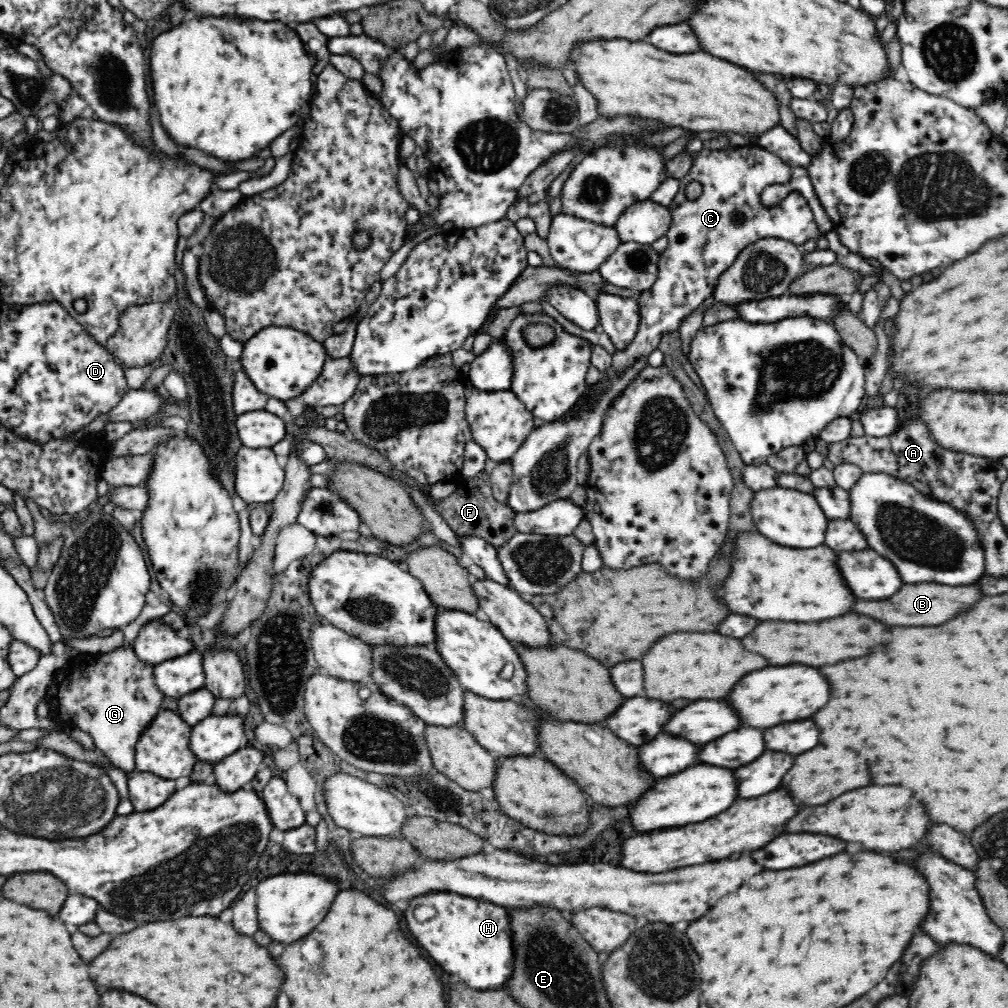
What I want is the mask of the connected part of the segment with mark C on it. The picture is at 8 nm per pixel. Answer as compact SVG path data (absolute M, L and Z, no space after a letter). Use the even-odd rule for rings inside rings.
M757 145L727 146L703 150L695 155L690 172L679 180L678 194L668 206L672 225L666 232L668 246L659 254L656 280L652 288L637 297L641 318L639 330L628 348L616 349L612 364L602 372L602 379L613 379L631 367L637 358L647 360L664 334L678 331L682 320L714 294L720 274L734 264L748 244L764 238L776 238L801 246L806 240L818 240L824 234L816 225L808 201L799 191L788 192L779 204L772 204L771 208L762 205L762 190L770 184L786 186L791 176L792 166ZM694 180L702 185L702 194L696 200L689 200L684 190ZM738 214L743 214L744 224L735 222L734 216Z

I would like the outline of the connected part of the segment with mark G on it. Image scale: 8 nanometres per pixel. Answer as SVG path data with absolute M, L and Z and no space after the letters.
M124 645L109 653L81 653L75 660L70 658L54 673L45 700L52 709L55 720L60 723L71 720L76 728L91 736L93 744L112 761L112 765L124 772L132 772L136 770L135 753L140 734L156 719L165 698L156 687L152 672L153 666L141 661L132 646Z

